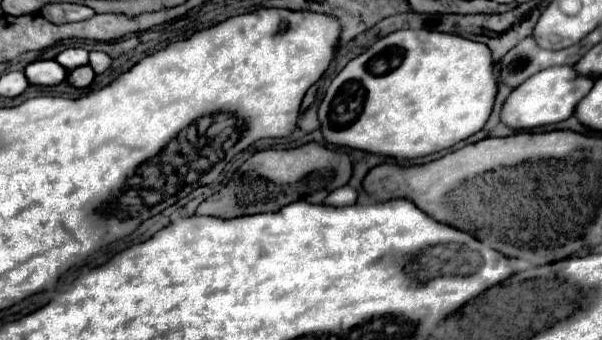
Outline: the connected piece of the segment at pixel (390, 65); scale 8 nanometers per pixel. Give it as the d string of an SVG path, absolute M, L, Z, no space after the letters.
M401 29L373 43L365 53L351 59L331 81L319 107L321 131L327 143L363 149L369 153L415 159L453 147L481 131L497 97L493 53L483 43L429 29Z

